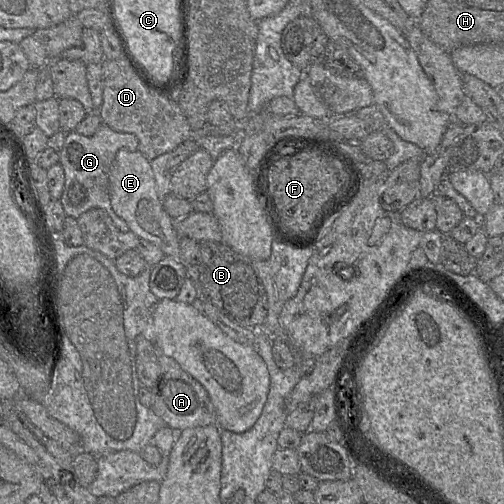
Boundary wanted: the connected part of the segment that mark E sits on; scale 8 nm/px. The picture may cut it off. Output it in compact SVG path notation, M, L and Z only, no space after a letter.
M119 150L109 173L109 196L113 211L125 221L138 238L157 245L165 254L182 260L180 236L174 228L174 219L164 210L157 191L150 161L138 150Z

